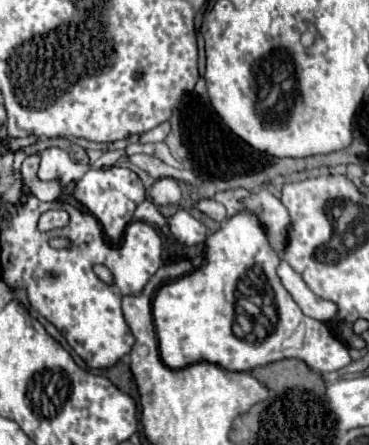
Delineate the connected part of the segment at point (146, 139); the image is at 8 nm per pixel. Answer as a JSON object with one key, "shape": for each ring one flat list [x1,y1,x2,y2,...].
{"shape":[[166,121,166,123,162,123,162,125,158,125,158,127,142,133,140,135,140,143,158,143,158,141,164,141,164,137,168,135,168,131,170,131,170,123]]}

